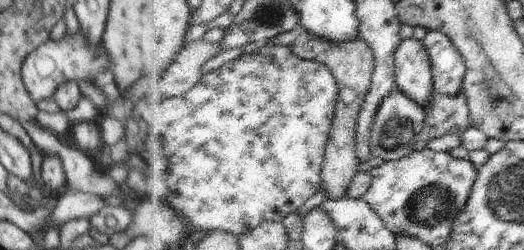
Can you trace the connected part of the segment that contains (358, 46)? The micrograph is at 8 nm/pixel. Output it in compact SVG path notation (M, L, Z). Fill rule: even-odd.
M307 30L300 34L293 47L294 51L305 59L328 64L329 68L332 68L332 71L336 74L340 84L341 92L338 98L336 122L332 126L328 154L324 162L324 186L329 198L343 199L347 197L348 188L360 173L358 128L365 101L373 84L376 71L376 52L370 42L363 37L349 42L336 43Z

